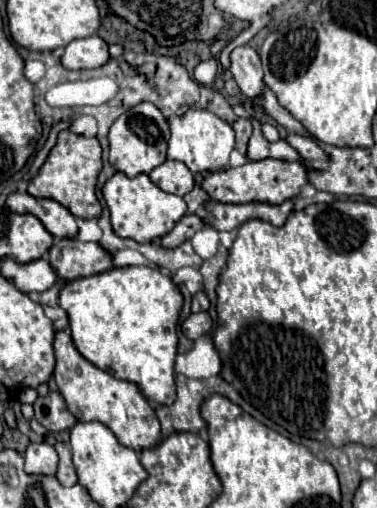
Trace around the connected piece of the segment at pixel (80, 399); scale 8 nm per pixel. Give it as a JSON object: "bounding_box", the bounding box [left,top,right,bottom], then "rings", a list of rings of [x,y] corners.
{"bounding_box":[54,330,160,452],"rings":[[[58,330],[54,340],[54,354],[56,354],[56,370],[54,378],[58,384],[58,390],[66,398],[66,404],[70,412],[84,422],[98,420],[106,424],[120,444],[140,452],[144,448],[154,448],[160,442],[160,422],[156,418],[154,408],[148,404],[140,388],[132,382],[124,382],[114,378],[112,374],[96,368],[90,364],[74,346],[68,330]]]}

